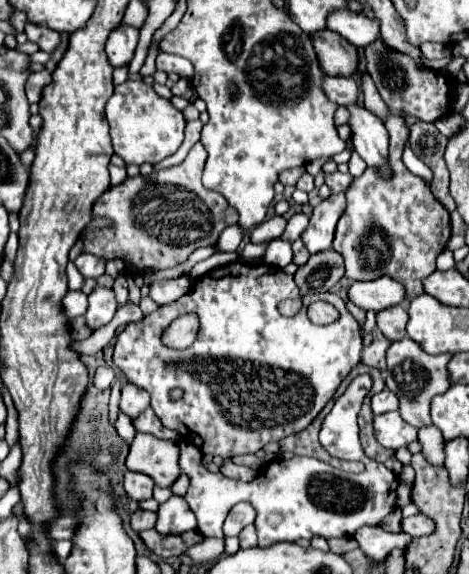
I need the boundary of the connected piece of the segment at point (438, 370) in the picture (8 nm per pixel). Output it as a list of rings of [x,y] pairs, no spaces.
[[[409,337],[391,343],[391,347],[387,349],[387,377],[385,377],[385,385],[395,391],[399,395],[399,413],[401,417],[415,425],[429,425],[431,417],[427,417],[427,409],[429,403],[435,395],[445,393],[449,389],[449,373],[447,373],[447,363],[449,363],[451,355],[449,353],[441,353],[441,355],[429,355],[425,353],[417,343],[413,343]]]

